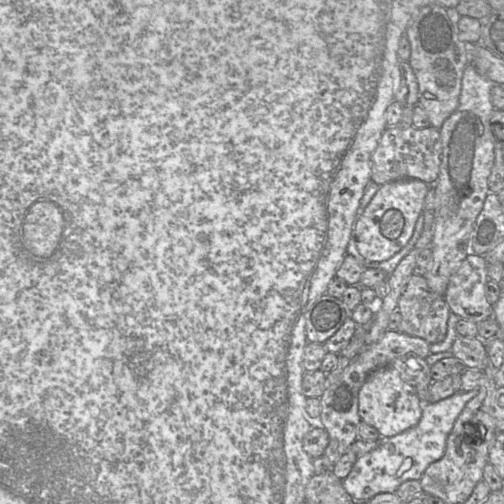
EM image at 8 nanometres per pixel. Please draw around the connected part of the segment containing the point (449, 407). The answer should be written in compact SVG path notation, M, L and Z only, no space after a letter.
M479 388L469 392L458 391L436 403L424 403L421 419L416 426L384 439L377 448L357 459L350 473L342 480L347 493L356 503L367 502L380 493L395 493L407 480L420 480L427 467L443 457L455 421L478 391Z

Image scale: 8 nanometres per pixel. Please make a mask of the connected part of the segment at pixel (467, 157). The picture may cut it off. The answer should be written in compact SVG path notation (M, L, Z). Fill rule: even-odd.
M469 62L462 76L457 109L440 128L442 156L438 178L432 186L437 197L434 232L431 242L431 268L424 275L429 288L444 296L449 279L471 253L471 234L484 201L490 193L488 177L494 162L494 136L490 118L494 111L491 89L496 84L480 75Z

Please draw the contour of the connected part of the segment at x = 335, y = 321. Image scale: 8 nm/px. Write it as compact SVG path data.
M325 293L306 309L306 335L308 342L324 344L350 316L341 298Z

